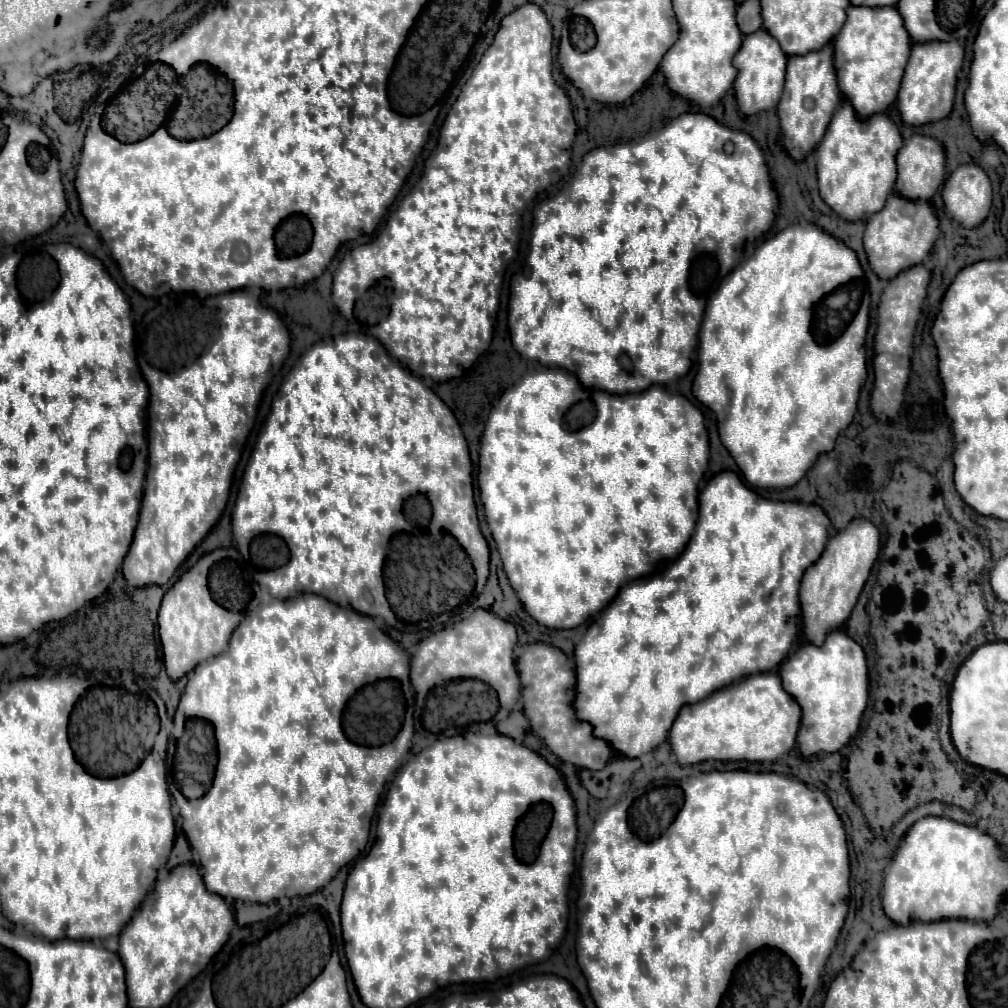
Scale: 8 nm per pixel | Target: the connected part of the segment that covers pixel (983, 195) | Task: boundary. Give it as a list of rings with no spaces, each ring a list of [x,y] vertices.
[[[978,164],[958,166],[942,188],[946,212],[966,228],[978,226],[992,206],[992,184]]]

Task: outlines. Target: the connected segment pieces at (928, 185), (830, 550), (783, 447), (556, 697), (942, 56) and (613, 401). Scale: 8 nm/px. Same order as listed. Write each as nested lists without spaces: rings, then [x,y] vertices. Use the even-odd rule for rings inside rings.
[[[914,134],[898,152],[896,192],[912,200],[930,200],[944,180],[944,148],[930,136]]]
[[[854,518],[850,524],[834,534],[824,548],[822,556],[806,570],[800,588],[800,606],[802,606],[802,630],[806,640],[812,644],[822,644],[824,636],[844,624],[850,616],[868,574],[880,552],[880,530],[872,520]]]
[[[794,224],[784,228],[782,232],[776,233],[767,239],[760,248],[750,256],[748,260],[742,262],[742,266],[734,268],[720,284],[720,288],[714,292],[710,298],[704,318],[702,318],[702,328],[700,328],[700,350],[698,350],[698,360],[700,368],[694,378],[694,396],[708,406],[716,416],[718,416],[718,432],[724,442],[724,446],[730,450],[734,456],[738,468],[742,470],[744,478],[756,486],[756,488],[766,488],[766,490],[782,490],[788,486],[794,486],[814,464],[818,454],[828,452],[834,448],[834,442],[838,434],[852,422],[856,406],[858,406],[858,396],[860,388],[864,386],[868,372],[866,372],[866,350],[864,350],[864,340],[868,332],[868,322],[870,322],[870,292],[866,286],[866,276],[860,266],[860,260],[852,248],[848,248],[842,240],[834,238],[832,234],[824,232],[816,224]]]
[[[530,644],[524,648],[524,654],[518,658],[516,664],[520,672],[520,682],[522,682],[522,696],[524,696],[524,714],[528,716],[532,730],[536,736],[540,736],[546,746],[560,756],[564,762],[572,762],[574,766],[580,768],[590,768],[590,770],[602,770],[614,750],[612,746],[596,738],[594,734],[590,736],[590,724],[588,722],[578,722],[576,712],[574,712],[574,698],[576,698],[576,672],[574,666],[568,662],[568,656],[550,644]],[[564,704],[566,704],[566,724],[564,724]]]
[[[956,40],[952,42],[920,42],[912,46],[910,60],[906,64],[904,80],[898,92],[898,110],[906,124],[920,126],[926,122],[940,120],[950,114],[954,106],[958,70],[964,64],[964,46]]]
[[[548,366],[540,368],[522,378],[522,382],[504,392],[496,408],[484,426],[482,446],[480,446],[480,498],[484,502],[486,520],[496,540],[504,570],[518,598],[532,618],[548,628],[576,628],[594,612],[606,608],[618,590],[640,578],[652,574],[662,562],[672,562],[688,544],[698,516],[698,486],[704,478],[708,466],[708,430],[704,426],[704,414],[688,398],[680,394],[670,394],[662,386],[652,386],[638,394],[608,394],[604,390],[586,390],[580,380],[564,368]]]

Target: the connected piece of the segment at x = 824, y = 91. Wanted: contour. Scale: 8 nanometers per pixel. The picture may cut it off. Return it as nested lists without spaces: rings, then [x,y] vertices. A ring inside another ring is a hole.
[[[828,42],[820,50],[788,58],[786,86],[778,102],[778,116],[784,130],[784,146],[796,160],[802,160],[822,140],[824,128],[828,128],[828,120],[832,118],[840,100],[842,92],[838,90],[832,42]]]

